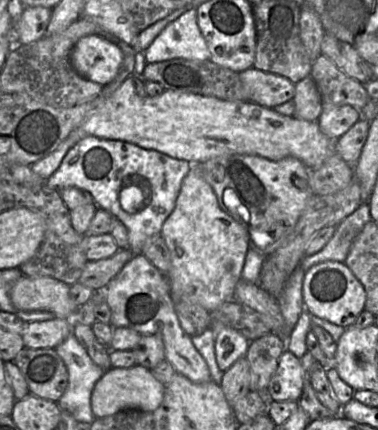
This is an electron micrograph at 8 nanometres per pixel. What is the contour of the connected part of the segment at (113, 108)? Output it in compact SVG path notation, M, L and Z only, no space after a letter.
M135 75L127 77L54 151L30 165L44 183L59 168L67 152L86 136L133 143L195 164L223 155L239 154L272 161L294 157L309 170L315 170L336 152L336 140L323 134L318 122L284 116L273 108L253 102L225 101L175 90L164 90L158 96L140 97L135 91Z

